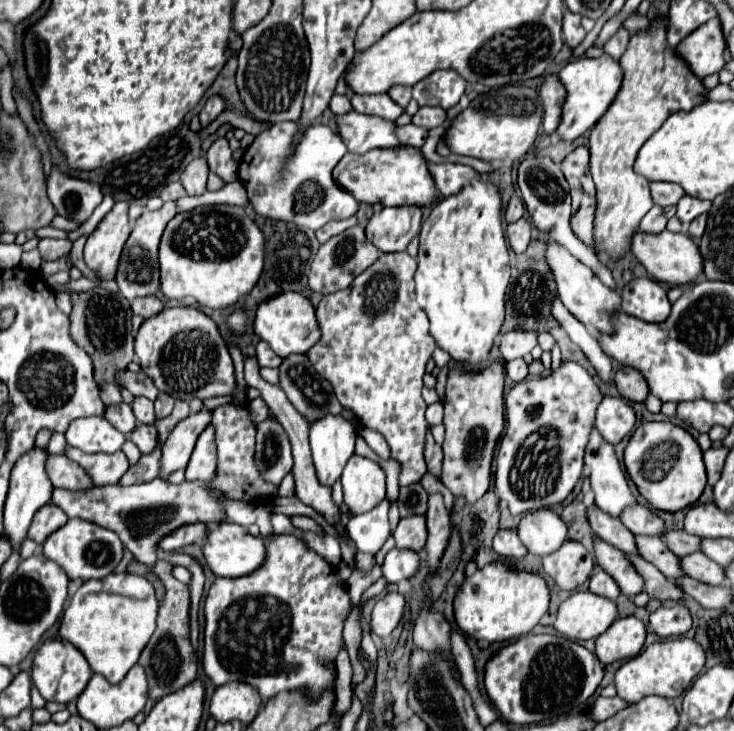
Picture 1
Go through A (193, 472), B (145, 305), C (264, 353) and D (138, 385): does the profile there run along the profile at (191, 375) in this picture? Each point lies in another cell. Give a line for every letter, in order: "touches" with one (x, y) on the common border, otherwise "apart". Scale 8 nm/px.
A: apart
B: touches (155, 314)
C: apart
D: touches (151, 379)

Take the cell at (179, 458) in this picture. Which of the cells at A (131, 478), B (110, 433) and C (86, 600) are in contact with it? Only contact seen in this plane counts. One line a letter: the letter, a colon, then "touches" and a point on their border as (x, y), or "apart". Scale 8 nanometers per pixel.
A: touches (160, 460)
B: apart
C: apart

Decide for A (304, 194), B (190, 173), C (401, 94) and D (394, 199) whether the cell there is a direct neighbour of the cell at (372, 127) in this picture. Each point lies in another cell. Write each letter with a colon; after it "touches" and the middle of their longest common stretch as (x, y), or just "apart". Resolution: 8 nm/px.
A: touches (342, 139)
B: apart
C: apart
D: touches (374, 148)

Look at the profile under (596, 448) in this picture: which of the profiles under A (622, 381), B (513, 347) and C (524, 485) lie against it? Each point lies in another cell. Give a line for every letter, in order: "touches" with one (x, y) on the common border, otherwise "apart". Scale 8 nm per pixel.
A: apart
B: apart
C: touches (585, 448)

